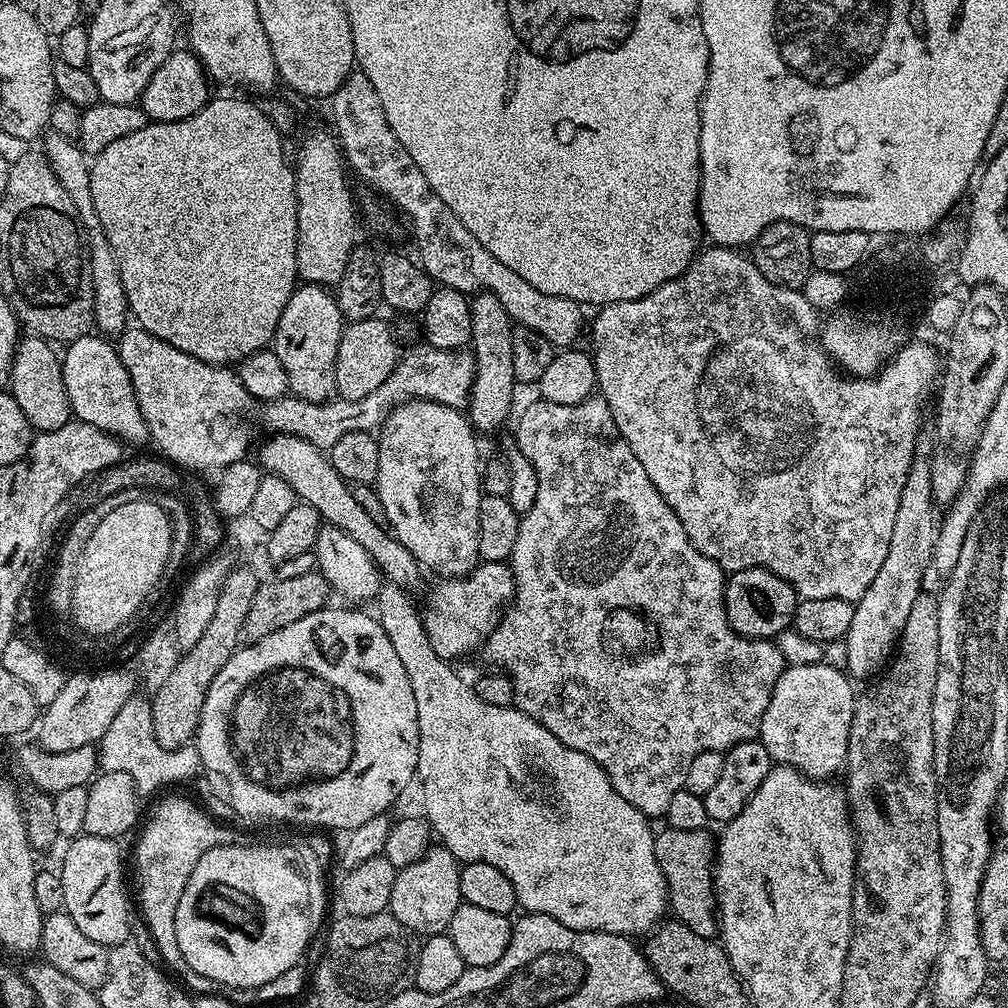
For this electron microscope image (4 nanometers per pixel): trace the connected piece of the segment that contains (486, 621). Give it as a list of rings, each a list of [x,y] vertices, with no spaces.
[[[486,560],[477,563],[467,576],[444,578],[439,583],[428,609],[423,609],[422,619],[436,653],[441,660],[452,662],[455,656],[464,656],[471,648],[479,644],[481,647],[487,641],[506,605],[513,599],[516,579],[507,563]]]

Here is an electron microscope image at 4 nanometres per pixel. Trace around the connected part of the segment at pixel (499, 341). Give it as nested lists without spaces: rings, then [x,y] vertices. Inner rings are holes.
[[[477,292],[470,300],[470,351],[476,360],[472,397],[468,399],[466,415],[477,433],[492,432],[504,424],[512,408],[512,395],[518,391],[514,378],[514,321],[492,292]]]

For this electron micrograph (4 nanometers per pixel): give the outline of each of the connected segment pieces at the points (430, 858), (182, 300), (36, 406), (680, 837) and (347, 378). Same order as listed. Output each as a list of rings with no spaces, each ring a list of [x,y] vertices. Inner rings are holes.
[[[430,846],[410,866],[399,869],[394,878],[394,890],[390,890],[390,902],[387,911],[409,933],[420,938],[438,936],[447,933],[450,918],[454,918],[454,910],[461,904],[460,898],[461,865],[443,846]]]
[[[220,96],[209,99],[208,103],[194,113],[190,118],[181,120],[162,120],[150,122],[142,130],[134,130],[134,134],[126,134],[126,138],[118,138],[118,142],[110,142],[106,150],[95,153],[91,161],[90,170],[90,198],[94,198],[94,210],[98,210],[98,222],[102,222],[102,230],[106,234],[106,242],[110,242],[110,250],[118,262],[118,270],[122,278],[122,286],[126,290],[129,313],[134,317],[135,323],[144,328],[150,334],[162,338],[162,342],[170,342],[178,350],[190,354],[207,364],[218,364],[221,366],[236,366],[240,361],[245,360],[250,354],[267,349],[273,343],[276,335],[276,327],[282,318],[282,310],[286,310],[286,302],[290,302],[292,292],[298,286],[296,275],[296,247],[298,246],[298,206],[296,205],[296,174],[293,165],[284,164],[284,144],[282,134],[270,122],[270,118],[264,113],[263,107],[259,103],[251,104],[248,100],[239,100],[236,96]]]
[[[28,334],[16,345],[12,359],[12,373],[8,375],[8,388],[14,402],[26,414],[26,422],[37,432],[53,432],[66,426],[73,419],[66,382],[62,378],[61,357],[43,336]]]
[[[668,828],[664,834],[658,834],[653,842],[654,854],[657,856],[658,866],[661,867],[668,887],[668,904],[670,912],[677,920],[681,920],[694,934],[702,934],[702,938],[713,938],[718,932],[718,905],[716,889],[712,887],[712,874],[716,862],[716,840],[708,830],[678,830]]]
[[[374,315],[368,320],[354,320],[345,327],[342,338],[338,342],[338,358],[334,378],[336,379],[336,396],[342,400],[366,398],[366,394],[374,394],[400,361],[402,348],[396,345],[396,336],[386,321]]]

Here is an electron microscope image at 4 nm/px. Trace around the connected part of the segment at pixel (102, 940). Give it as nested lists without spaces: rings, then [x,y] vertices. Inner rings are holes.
[[[81,834],[69,844],[72,845],[65,850],[64,861],[58,867],[65,895],[63,911],[74,918],[78,930],[82,930],[86,938],[94,938],[94,942],[105,946],[125,943],[129,939],[128,931],[132,924],[128,921],[128,896],[124,893],[124,868],[120,865],[119,843],[116,840]]]

